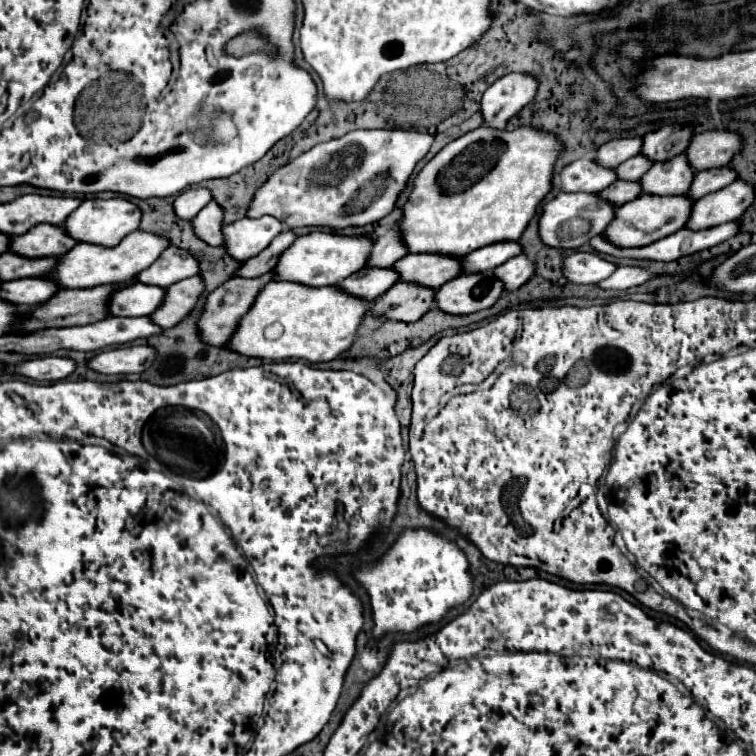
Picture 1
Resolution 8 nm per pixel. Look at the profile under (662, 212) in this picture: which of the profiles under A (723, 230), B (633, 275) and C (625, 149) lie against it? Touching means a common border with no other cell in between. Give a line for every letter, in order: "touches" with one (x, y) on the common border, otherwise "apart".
A: touches (639, 246)
B: apart
C: apart

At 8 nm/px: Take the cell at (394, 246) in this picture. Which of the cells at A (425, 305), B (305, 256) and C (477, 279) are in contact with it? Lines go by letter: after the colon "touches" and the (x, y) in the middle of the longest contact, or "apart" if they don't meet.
A: apart
B: touches (369, 253)
C: apart

